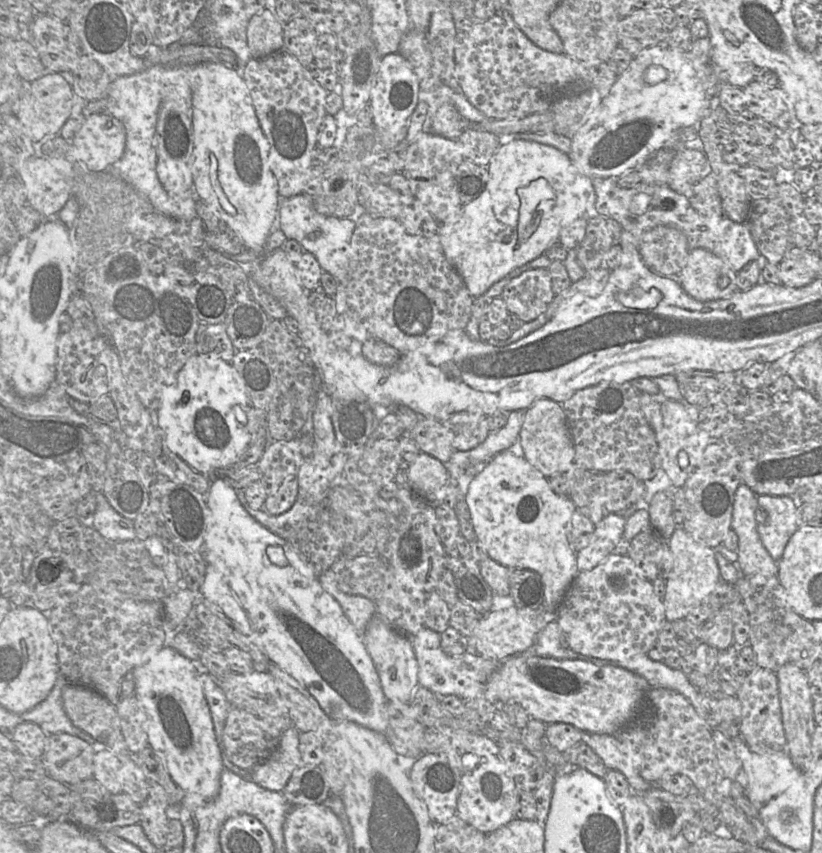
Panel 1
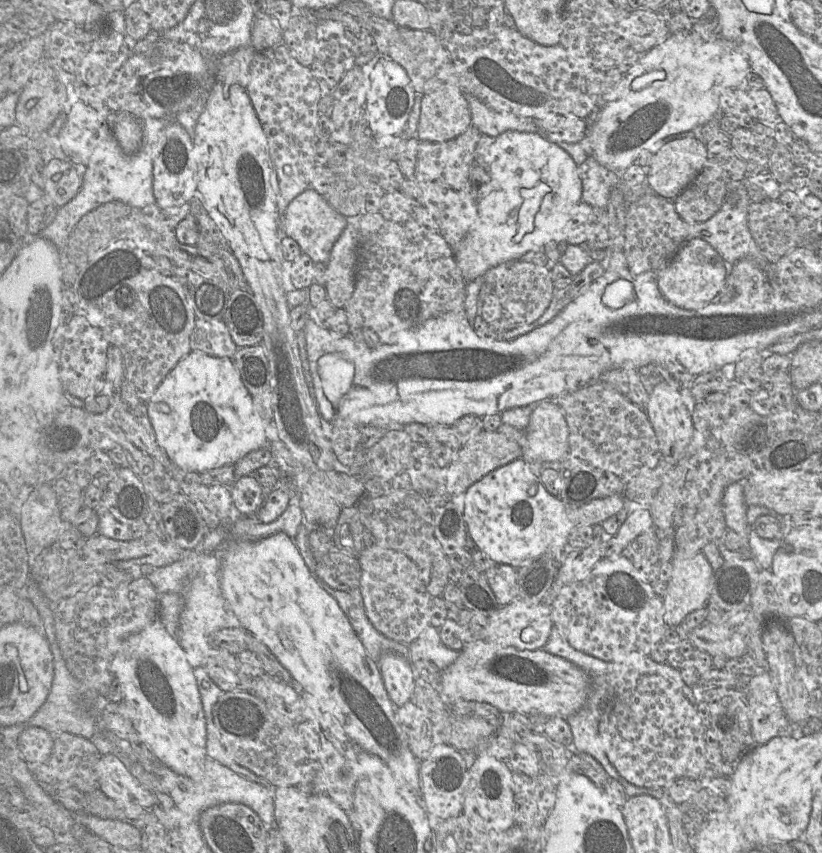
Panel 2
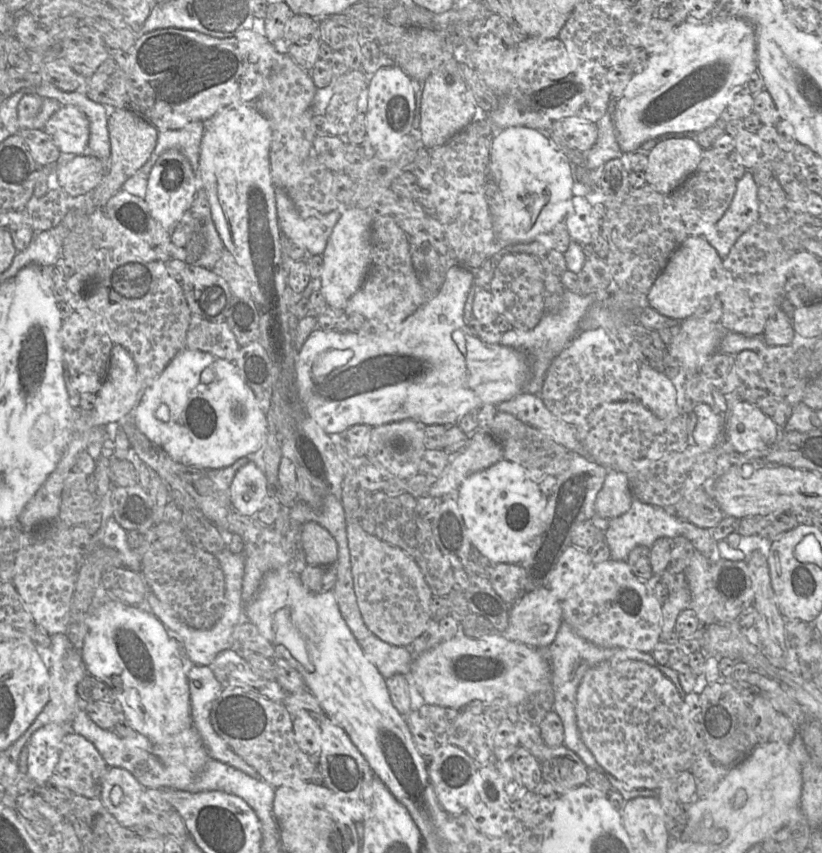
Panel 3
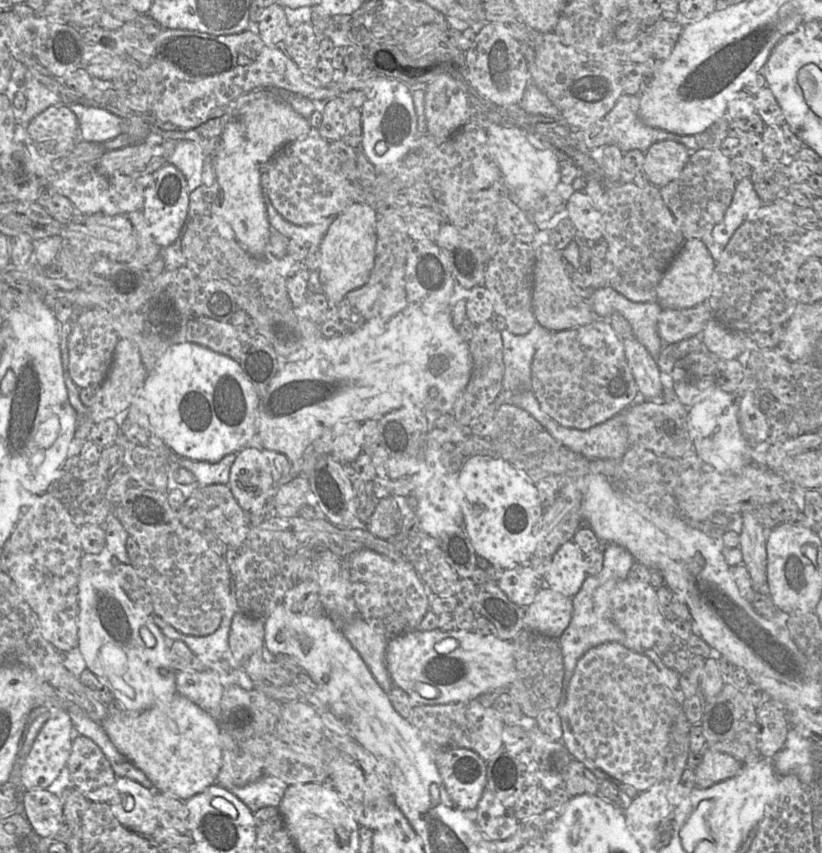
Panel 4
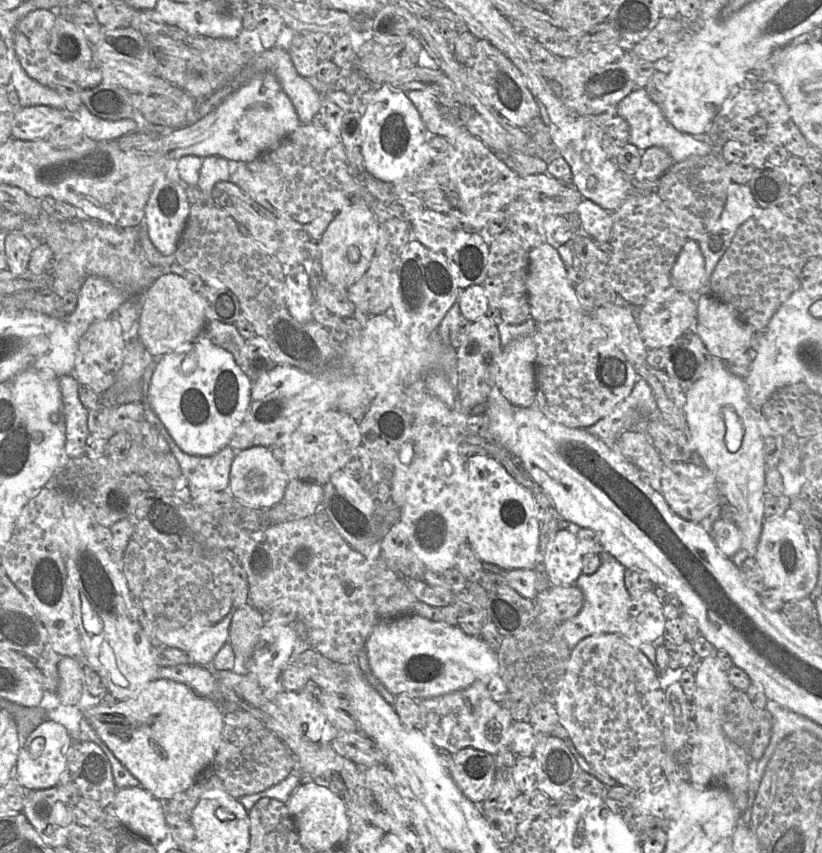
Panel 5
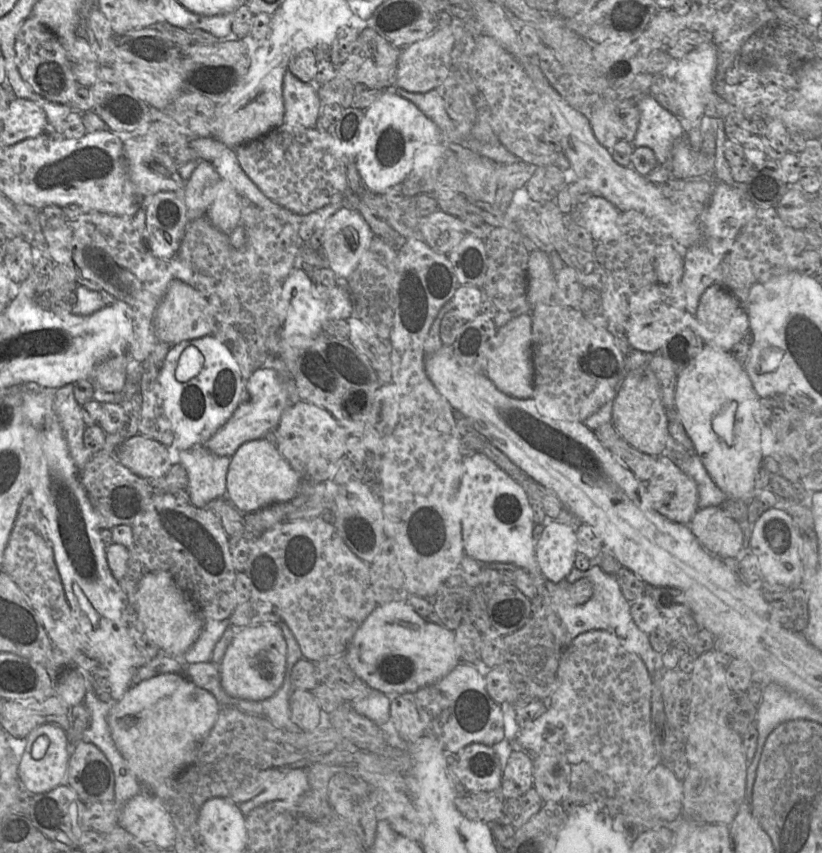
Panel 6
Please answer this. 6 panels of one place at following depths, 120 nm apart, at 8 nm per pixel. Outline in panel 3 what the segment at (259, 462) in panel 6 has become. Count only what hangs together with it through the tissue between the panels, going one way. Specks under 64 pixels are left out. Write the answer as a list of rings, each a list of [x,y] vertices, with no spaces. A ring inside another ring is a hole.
[[[250,460],[235,474],[228,490],[232,510],[244,516],[254,517],[268,496],[263,473]]]

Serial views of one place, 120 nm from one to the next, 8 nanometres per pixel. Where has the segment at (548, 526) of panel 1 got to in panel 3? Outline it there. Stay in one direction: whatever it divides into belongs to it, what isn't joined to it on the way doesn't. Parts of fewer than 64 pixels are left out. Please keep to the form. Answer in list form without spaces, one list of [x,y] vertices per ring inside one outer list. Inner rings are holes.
[[[502,458],[489,468],[469,475],[458,488],[456,500],[472,546],[494,565],[521,564],[543,538],[547,497],[515,462]],[[608,470],[603,486],[595,499],[595,514],[613,519],[627,512],[634,498],[625,473]]]

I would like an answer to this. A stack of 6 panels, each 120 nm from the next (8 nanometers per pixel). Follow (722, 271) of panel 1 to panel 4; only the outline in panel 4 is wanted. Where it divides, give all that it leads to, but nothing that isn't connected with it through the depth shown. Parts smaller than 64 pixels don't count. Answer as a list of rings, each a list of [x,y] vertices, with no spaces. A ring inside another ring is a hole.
[[[699,239],[685,240],[657,287],[657,302],[665,308],[690,308],[708,300],[716,262]]]

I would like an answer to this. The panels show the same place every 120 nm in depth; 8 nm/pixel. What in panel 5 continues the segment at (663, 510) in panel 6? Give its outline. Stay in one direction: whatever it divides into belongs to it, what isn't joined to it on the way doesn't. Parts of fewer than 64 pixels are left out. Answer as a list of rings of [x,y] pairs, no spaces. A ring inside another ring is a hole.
[[[667,462],[660,475],[660,489],[671,510],[694,523],[703,523],[711,510],[724,502],[714,475],[703,465],[693,462]]]

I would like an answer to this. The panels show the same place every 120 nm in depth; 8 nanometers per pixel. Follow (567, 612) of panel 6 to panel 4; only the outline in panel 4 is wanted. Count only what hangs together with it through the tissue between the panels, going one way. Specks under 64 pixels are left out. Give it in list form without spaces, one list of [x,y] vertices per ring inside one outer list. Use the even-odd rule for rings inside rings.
[[[614,543],[603,544],[603,564],[601,570],[596,575],[587,575],[581,588],[571,597],[572,616],[570,622],[562,634],[557,638],[564,663],[564,694],[578,660],[586,651],[603,643],[618,642],[626,648],[639,652],[649,658],[658,667],[663,675],[663,681],[671,689],[676,698],[676,694],[680,690],[680,674],[674,669],[666,667],[654,648],[642,649],[636,646],[610,619],[609,592],[617,583],[627,578],[628,571],[634,561],[632,555],[625,548]]]

